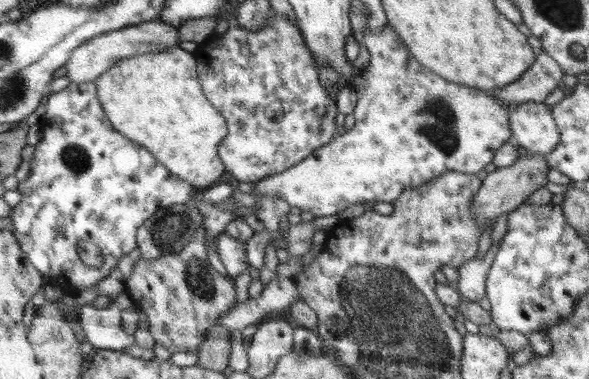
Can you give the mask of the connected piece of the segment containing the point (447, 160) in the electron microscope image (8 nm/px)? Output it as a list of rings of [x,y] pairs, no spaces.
[[[389,23],[380,32],[370,32],[366,30],[364,33],[364,46],[370,53],[370,64],[364,70],[360,71],[358,77],[353,77],[350,85],[355,88],[357,94],[357,104],[353,111],[356,124],[348,131],[342,131],[328,145],[322,146],[314,153],[308,155],[304,160],[292,166],[284,172],[270,176],[264,180],[254,183],[255,195],[270,195],[271,197],[282,197],[291,207],[296,206],[302,211],[311,212],[315,217],[336,215],[351,204],[360,204],[367,201],[370,202],[392,202],[395,201],[400,193],[404,190],[416,188],[420,184],[428,184],[430,180],[434,180],[436,176],[442,176],[446,172],[464,172],[464,174],[477,174],[481,170],[485,170],[487,174],[494,172],[497,169],[493,163],[496,150],[501,148],[506,142],[512,141],[512,132],[510,131],[510,109],[512,105],[504,105],[493,95],[493,91],[486,91],[476,87],[466,86],[460,83],[455,83],[438,74],[434,74],[430,69],[419,64],[419,62],[411,57],[410,51],[406,45],[400,40],[396,31],[389,26]]]

